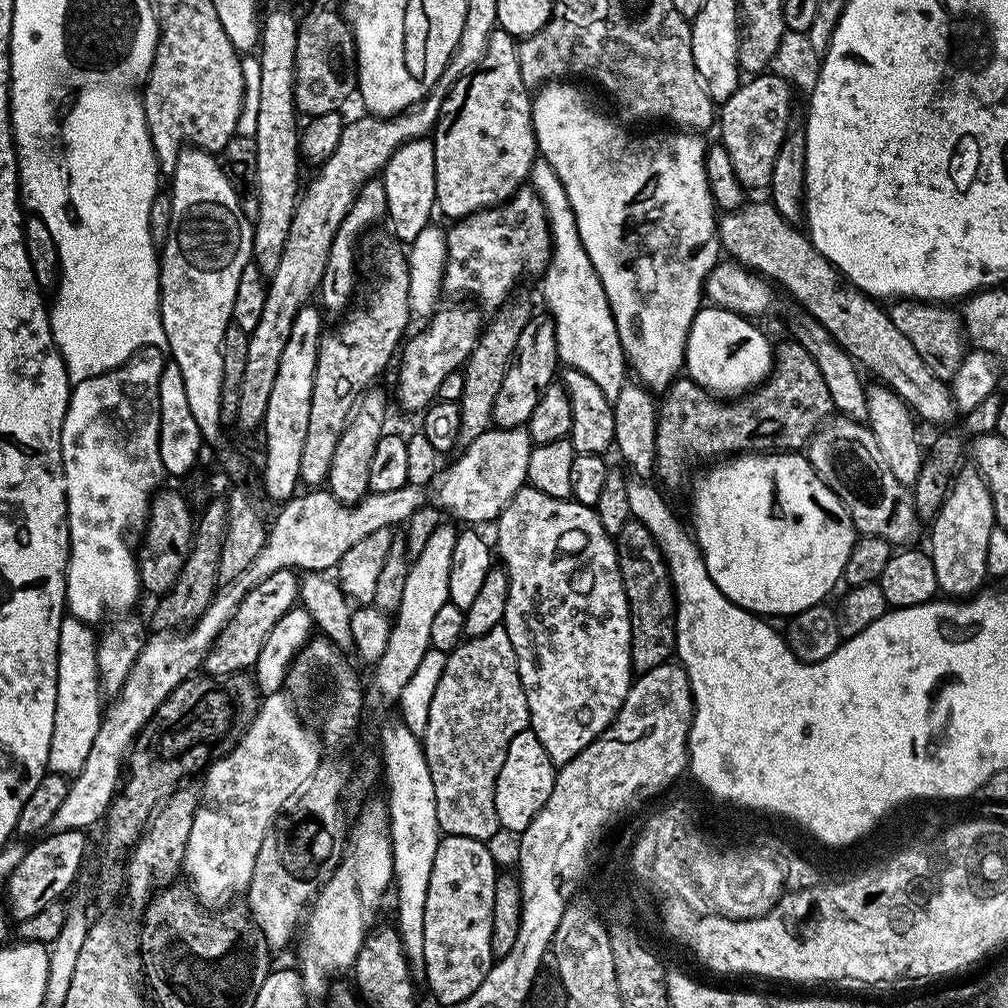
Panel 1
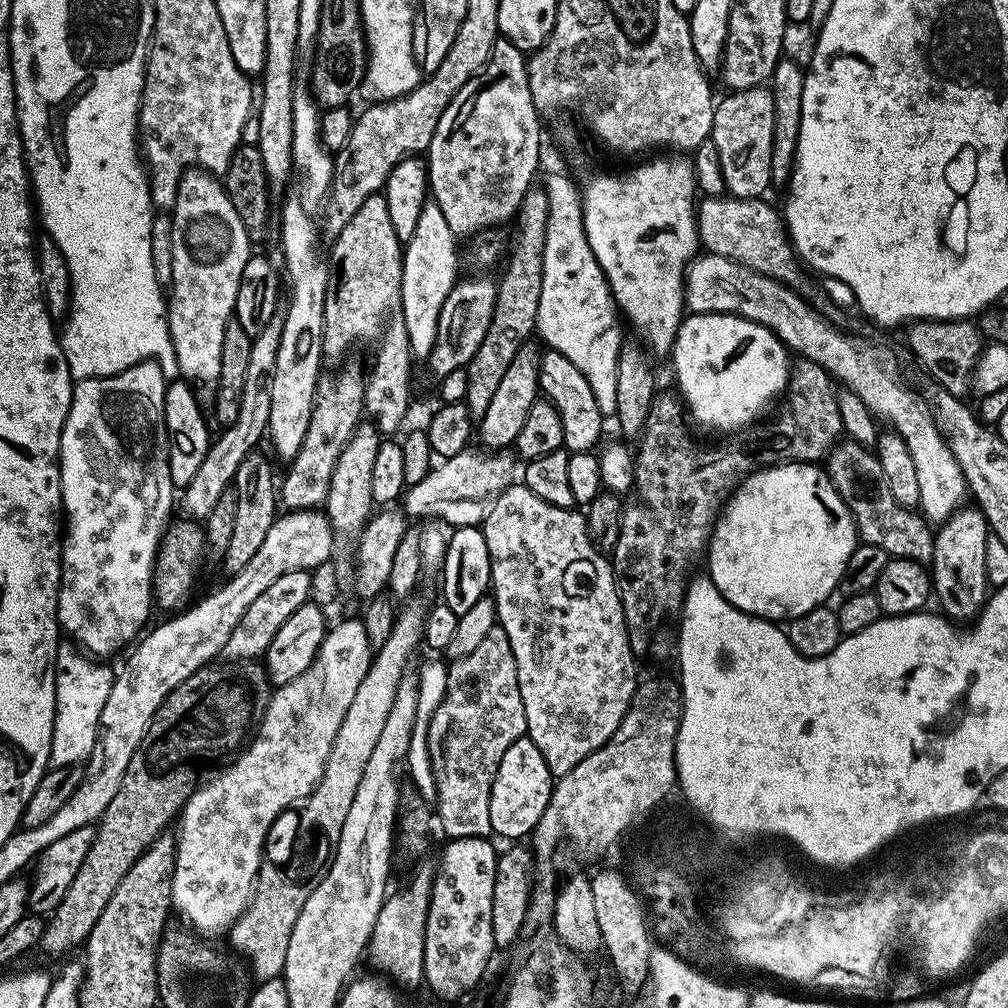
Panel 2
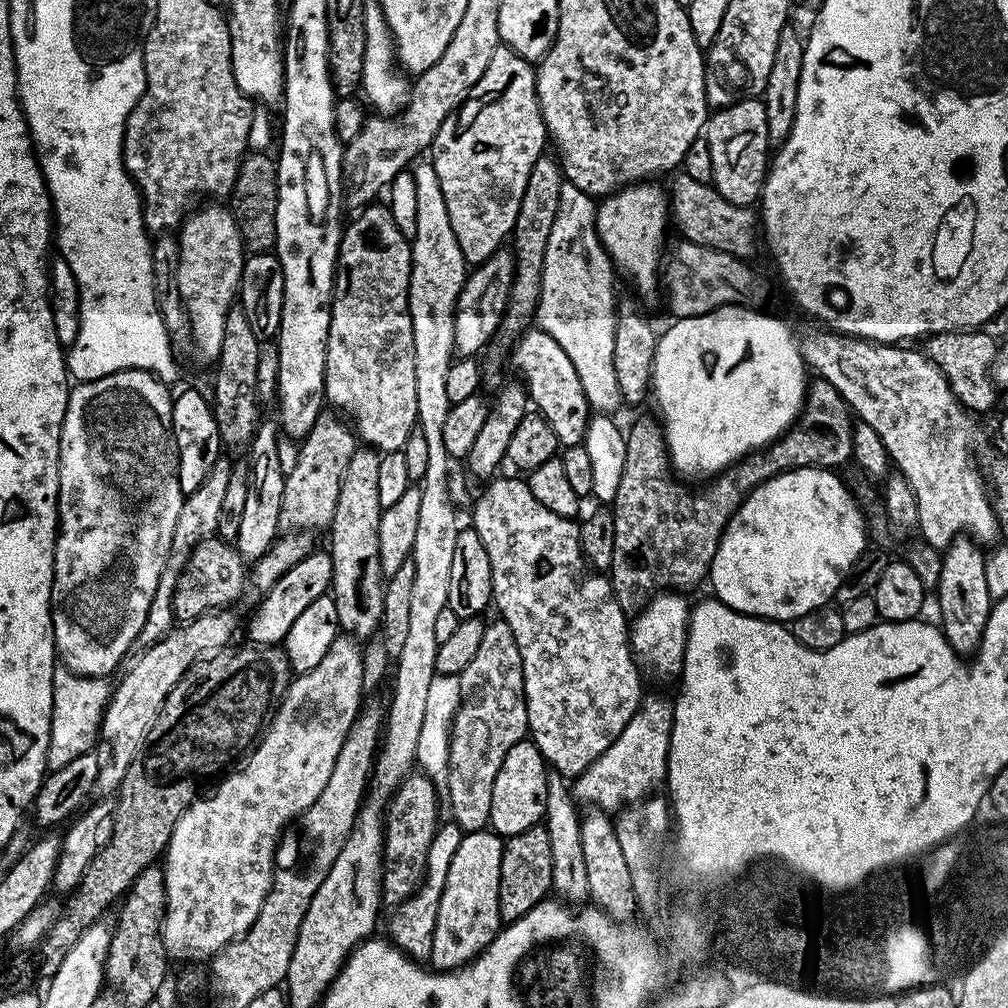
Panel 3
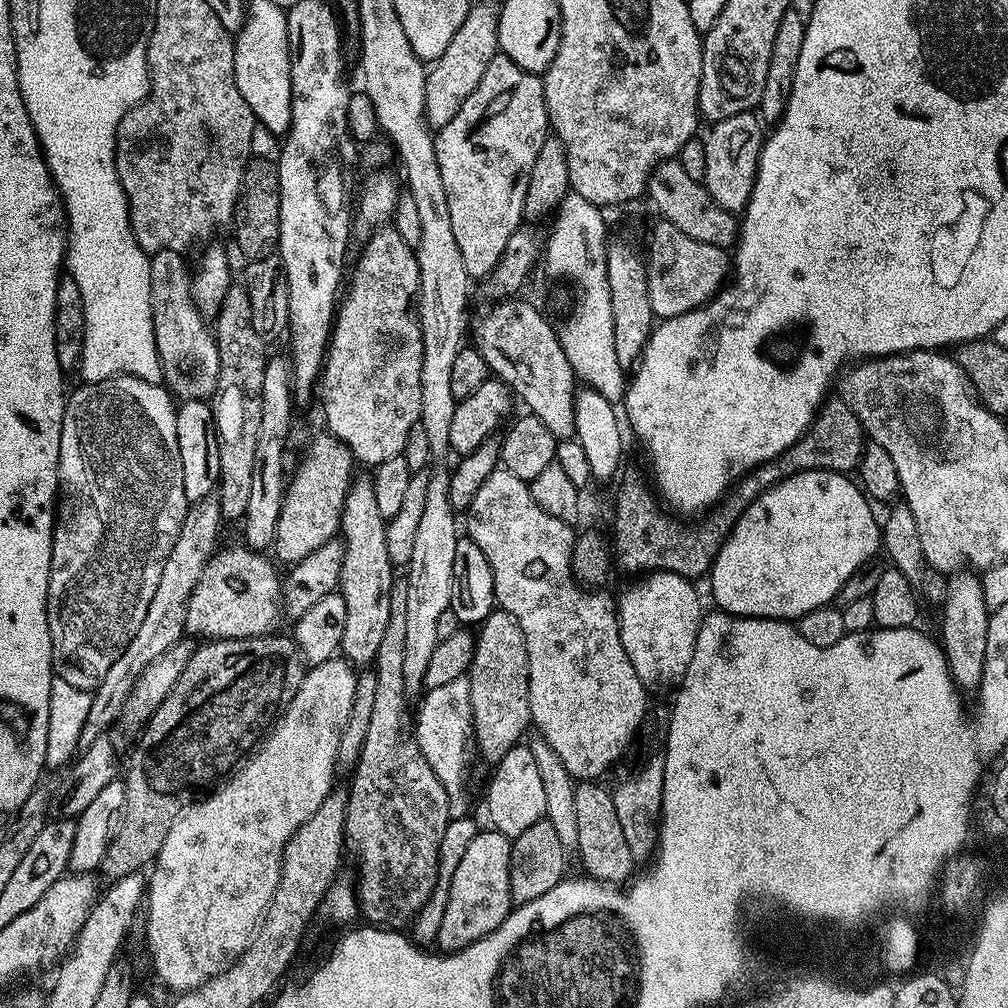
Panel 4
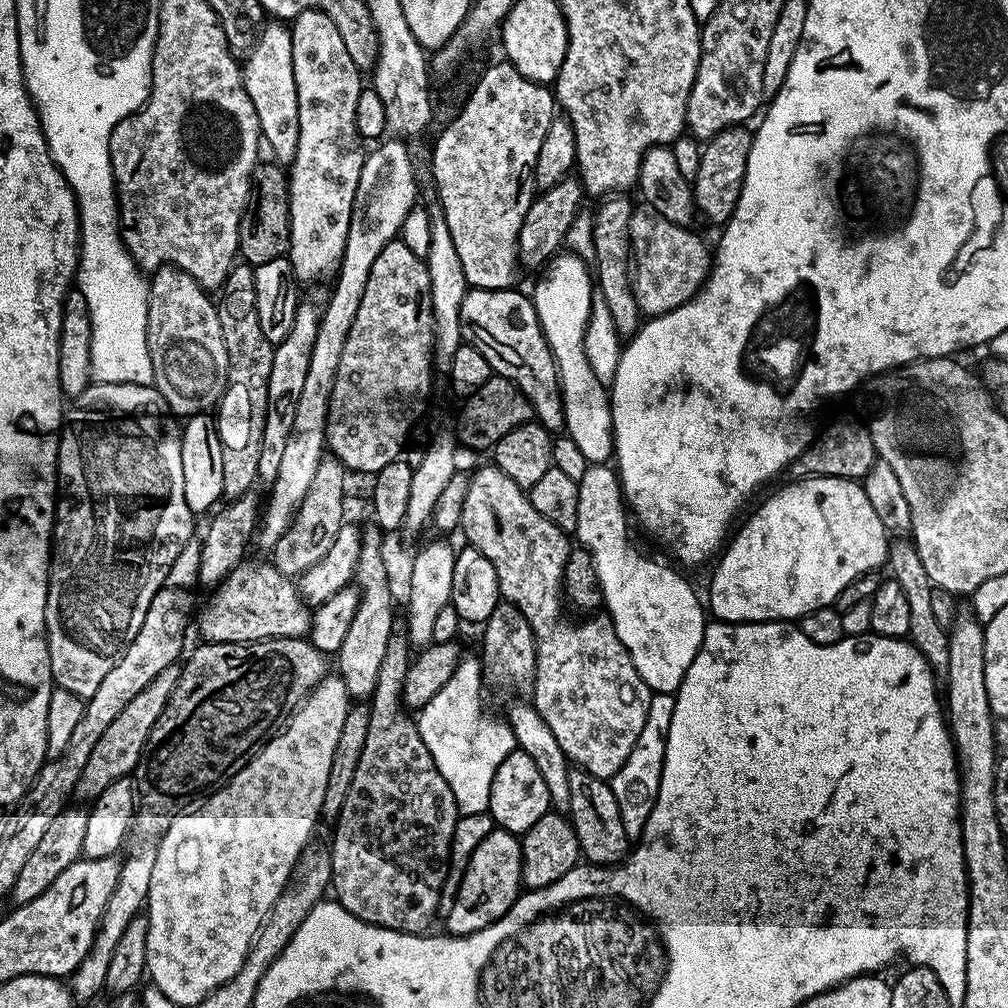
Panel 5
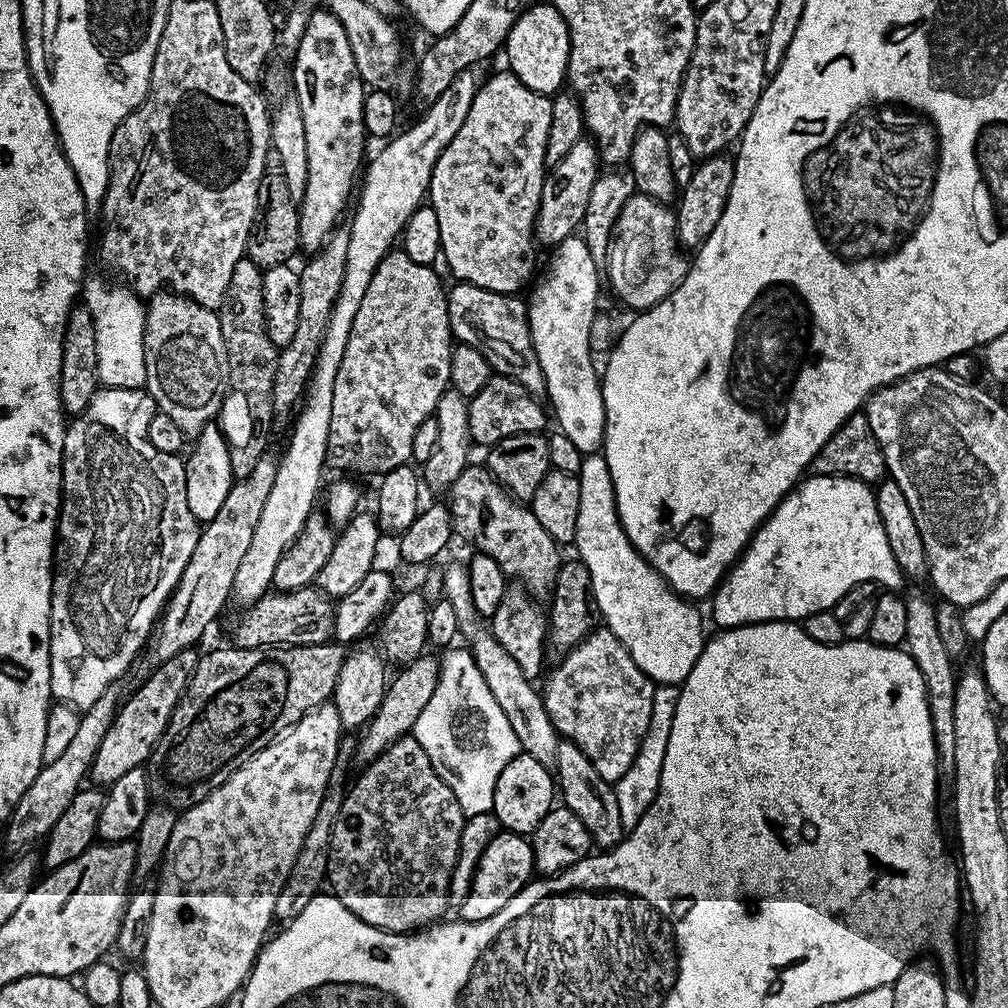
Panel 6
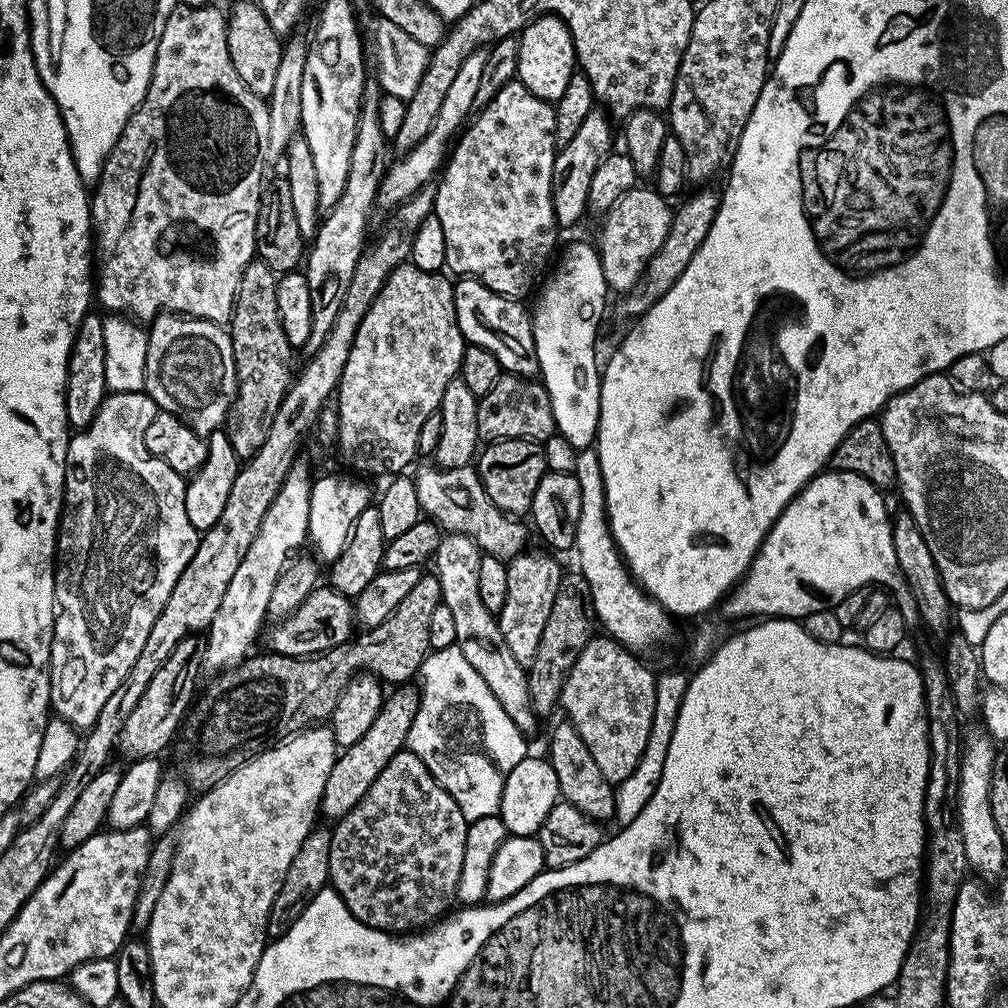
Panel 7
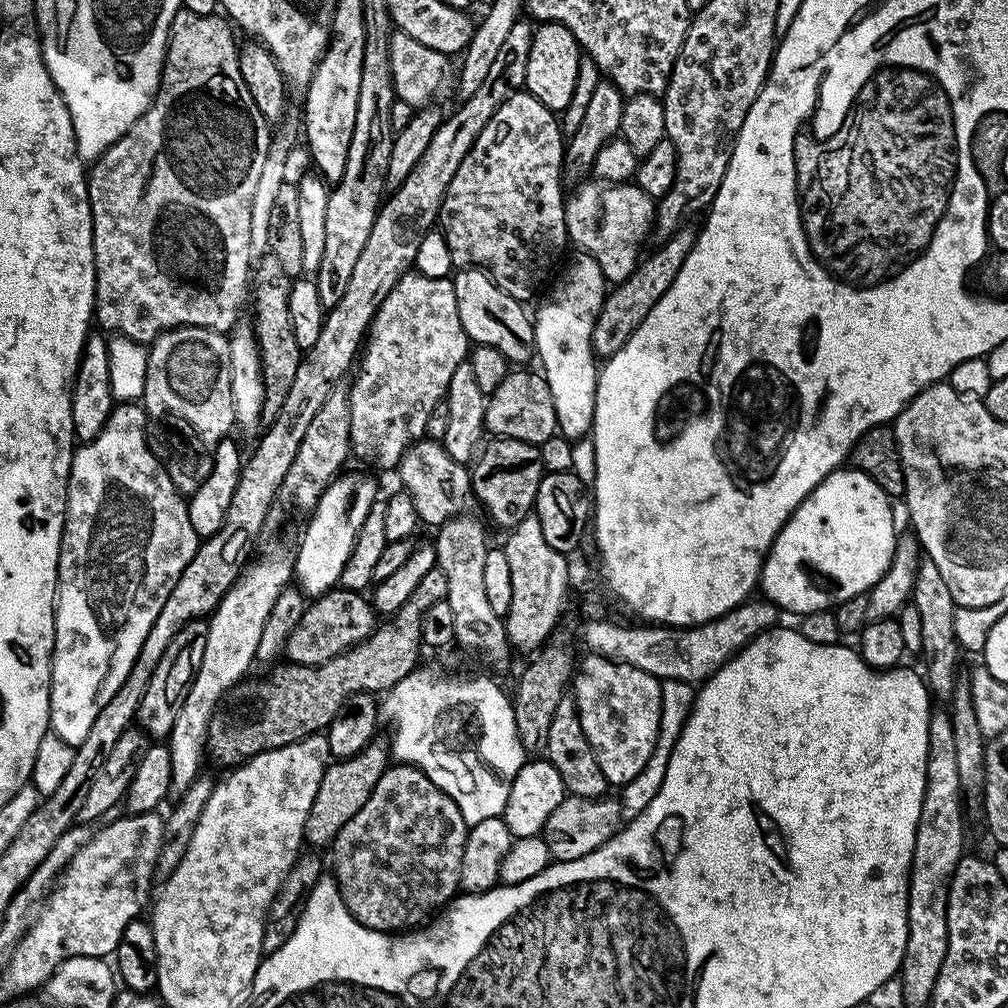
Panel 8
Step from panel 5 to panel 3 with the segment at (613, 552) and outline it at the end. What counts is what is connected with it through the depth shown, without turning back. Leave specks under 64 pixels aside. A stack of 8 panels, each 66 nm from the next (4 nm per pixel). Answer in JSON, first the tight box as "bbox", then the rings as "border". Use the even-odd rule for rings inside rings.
{"bbox":[629,591,691,680],"border":[[[667,591],[652,597],[647,607],[631,623],[629,643],[639,669],[656,680],[676,679],[683,673],[688,616],[691,607],[681,593]]]}

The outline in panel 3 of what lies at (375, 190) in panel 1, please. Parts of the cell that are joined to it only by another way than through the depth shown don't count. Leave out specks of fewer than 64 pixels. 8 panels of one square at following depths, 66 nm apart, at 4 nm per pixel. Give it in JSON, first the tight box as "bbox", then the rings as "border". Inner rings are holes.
{"bbox":[324,202,418,454],"border":[[[373,202],[360,214],[349,228],[347,225],[343,229],[340,238],[326,342],[324,395],[337,413],[347,417],[357,437],[367,447],[381,454],[399,452],[410,430],[418,424],[418,394],[414,387],[414,330],[408,309],[412,246],[409,237],[398,230],[392,211],[383,203]]]}

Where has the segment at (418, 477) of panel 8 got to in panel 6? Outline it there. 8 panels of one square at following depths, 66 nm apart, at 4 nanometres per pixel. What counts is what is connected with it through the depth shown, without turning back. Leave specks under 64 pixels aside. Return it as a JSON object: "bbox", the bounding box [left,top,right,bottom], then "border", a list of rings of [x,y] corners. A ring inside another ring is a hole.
{"bbox":[446,466,562,597],"border":[[[470,466],[458,474],[446,492],[446,503],[452,511],[452,526],[457,537],[465,536],[476,543],[477,553],[494,558],[505,577],[526,586],[533,597],[547,597],[562,563],[561,549],[546,534],[542,522],[534,518],[531,507],[515,500],[487,467]]]}

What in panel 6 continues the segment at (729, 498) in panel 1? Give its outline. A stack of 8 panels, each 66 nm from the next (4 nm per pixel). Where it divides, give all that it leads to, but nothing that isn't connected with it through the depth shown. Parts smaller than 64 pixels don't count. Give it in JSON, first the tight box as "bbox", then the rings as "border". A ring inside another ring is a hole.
{"bbox":[710,474,906,630],"border":[[[812,474],[801,479],[776,505],[756,529],[739,560],[725,572],[710,597],[712,620],[720,630],[740,628],[743,624],[765,624],[767,620],[803,622],[810,614],[829,611],[852,587],[868,581],[888,590],[900,590],[906,584],[906,577],[890,550],[890,542],[886,542],[875,491],[863,480],[849,476]]]}

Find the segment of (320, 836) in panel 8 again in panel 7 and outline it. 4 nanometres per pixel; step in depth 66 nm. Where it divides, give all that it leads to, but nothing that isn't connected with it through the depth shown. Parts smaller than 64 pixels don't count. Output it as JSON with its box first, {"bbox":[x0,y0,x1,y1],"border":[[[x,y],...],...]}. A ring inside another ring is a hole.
{"bbox":[319,686,420,822],"border":[[[396,686],[385,695],[384,704],[378,710],[378,718],[374,718],[370,730],[366,730],[366,734],[362,734],[362,738],[358,738],[354,746],[343,749],[337,755],[330,770],[330,778],[326,778],[326,786],[322,790],[320,799],[319,815],[323,819],[325,816],[329,822],[335,822],[350,814],[350,810],[354,810],[354,806],[362,802],[366,790],[374,786],[374,778],[378,778],[378,774],[386,770],[390,758],[405,751],[410,726],[414,722],[414,714],[418,712],[419,705],[420,693],[412,686]]]}

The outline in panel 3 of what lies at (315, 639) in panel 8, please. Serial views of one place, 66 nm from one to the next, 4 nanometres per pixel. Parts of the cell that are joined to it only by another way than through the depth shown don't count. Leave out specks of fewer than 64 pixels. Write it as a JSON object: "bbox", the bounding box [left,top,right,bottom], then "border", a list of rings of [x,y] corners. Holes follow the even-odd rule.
{"bbox":[172,538,246,622],"border":[[[209,538],[204,540],[192,552],[188,565],[180,573],[180,581],[174,594],[172,611],[180,622],[196,620],[207,612],[227,609],[246,588],[246,562],[228,542],[217,542]],[[216,543],[216,544],[215,544]]]}

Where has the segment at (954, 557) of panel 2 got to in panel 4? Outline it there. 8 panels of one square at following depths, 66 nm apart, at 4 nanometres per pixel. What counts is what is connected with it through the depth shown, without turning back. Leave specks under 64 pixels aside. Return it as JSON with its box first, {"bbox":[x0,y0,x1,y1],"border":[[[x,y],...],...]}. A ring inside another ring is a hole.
{"bbox":[938,570,990,694],"border":[[[965,570],[948,576],[946,602],[942,605],[942,612],[944,625],[940,628],[938,643],[944,649],[948,672],[961,693],[967,694],[975,688],[977,691],[984,683],[990,610],[986,606],[981,577],[975,571]]]}

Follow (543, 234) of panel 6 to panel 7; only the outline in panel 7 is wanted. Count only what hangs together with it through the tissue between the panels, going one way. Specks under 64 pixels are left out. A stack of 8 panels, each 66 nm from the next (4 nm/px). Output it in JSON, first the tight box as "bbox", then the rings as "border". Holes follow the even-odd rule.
{"bbox":[552,106,614,225],"border":[[[593,106],[590,114],[586,114],[586,118],[582,121],[582,126],[574,133],[574,138],[565,140],[559,145],[552,171],[552,205],[557,225],[576,224],[583,215],[585,216],[594,170],[598,170],[600,159],[614,148],[611,122],[613,123],[609,113],[603,107]]]}

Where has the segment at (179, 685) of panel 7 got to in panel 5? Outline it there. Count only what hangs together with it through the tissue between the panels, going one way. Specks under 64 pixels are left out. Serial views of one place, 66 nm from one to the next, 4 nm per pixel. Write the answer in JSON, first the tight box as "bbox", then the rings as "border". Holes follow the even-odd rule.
{"bbox":[74,664,181,802],"border":[[[175,664],[162,670],[161,674],[158,674],[157,678],[154,678],[118,714],[118,717],[110,722],[109,729],[102,734],[101,738],[98,738],[98,743],[94,746],[93,752],[90,753],[90,758],[86,762],[82,774],[78,774],[78,782],[74,793],[75,799],[80,799],[77,801],[95,802],[107,786],[112,785],[114,781],[129,777],[135,771],[140,762],[141,754],[144,753],[145,744],[149,740],[150,730],[153,729],[154,722],[161,716],[174,686],[178,682],[180,669],[181,667]]]}

